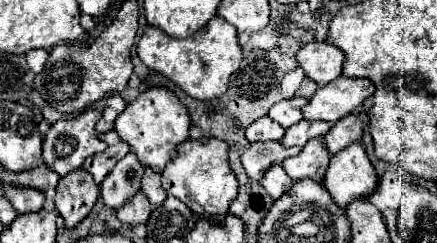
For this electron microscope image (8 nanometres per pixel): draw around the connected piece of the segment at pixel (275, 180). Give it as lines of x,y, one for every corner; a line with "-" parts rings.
272,165
272,169
268,169
262,177
262,187
266,189
266,193
272,197
272,199
278,199
282,197
290,187
292,187
292,179
284,173
282,165

